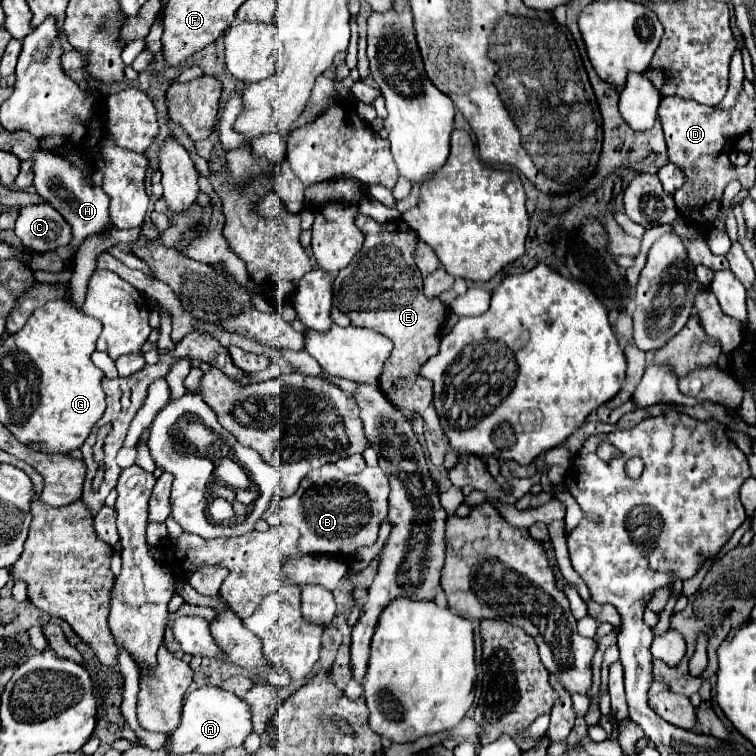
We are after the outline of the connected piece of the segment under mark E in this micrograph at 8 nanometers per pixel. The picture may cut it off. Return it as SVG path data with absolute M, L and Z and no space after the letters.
M357 215L355 223L365 235L365 243L353 261L335 277L333 305L343 311L353 325L373 329L395 343L381 375L381 391L393 405L405 407L419 417L433 399L433 383L419 371L423 363L439 351L437 335L447 319L447 311L439 301L429 301L423 295L423 277L413 257L419 239L403 219L379 225L371 217Z

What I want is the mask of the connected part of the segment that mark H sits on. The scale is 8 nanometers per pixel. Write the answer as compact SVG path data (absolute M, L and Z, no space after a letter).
M39 149L31 157L35 161L35 191L49 201L71 225L71 235L77 243L83 243L91 235L107 233L113 227L111 215L109 215L109 195L97 185L91 183L91 177L79 171L77 167L69 165L65 159L61 159L57 153L49 149Z

